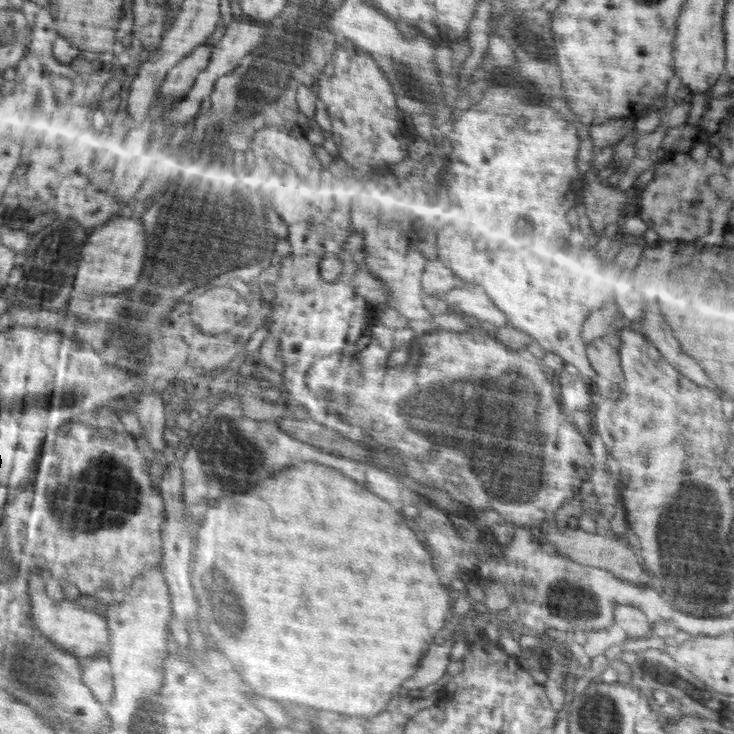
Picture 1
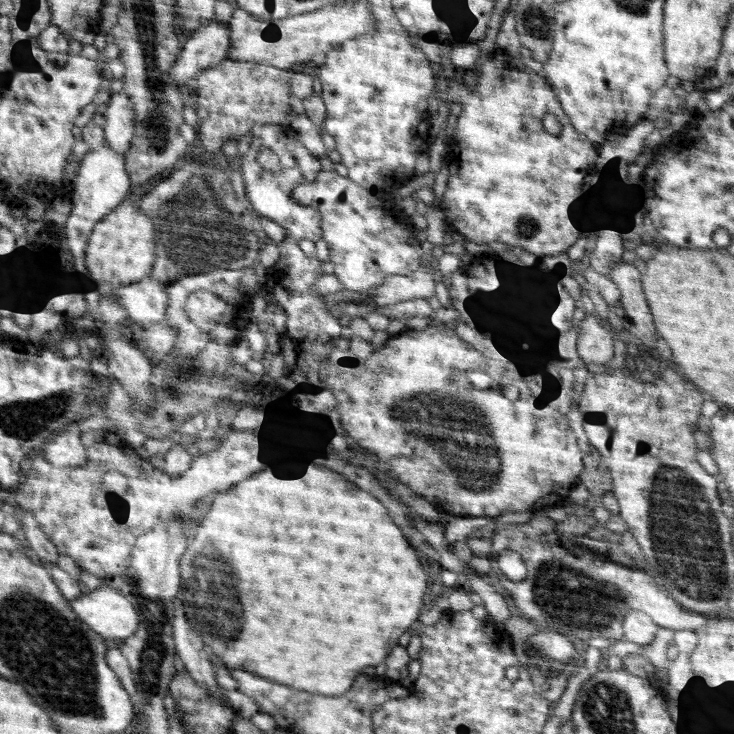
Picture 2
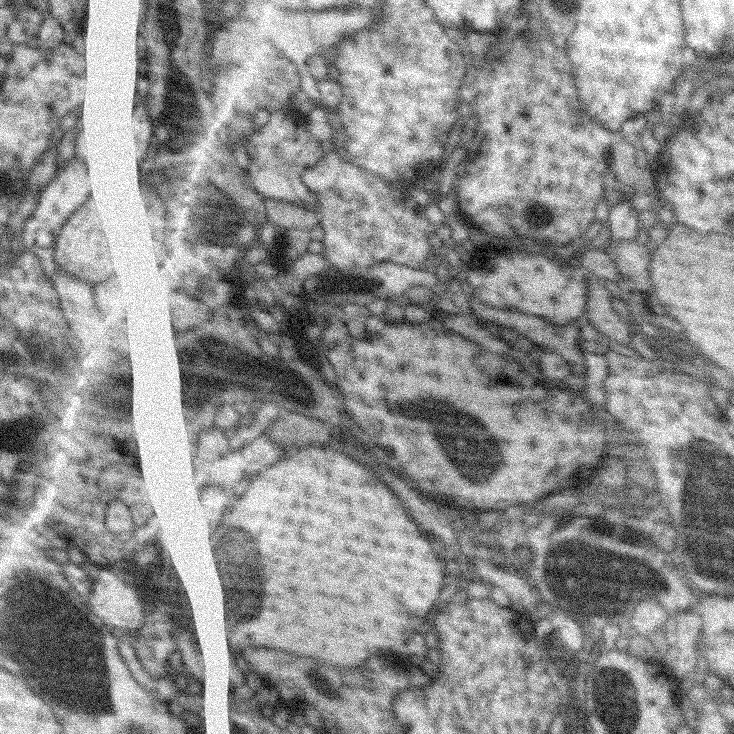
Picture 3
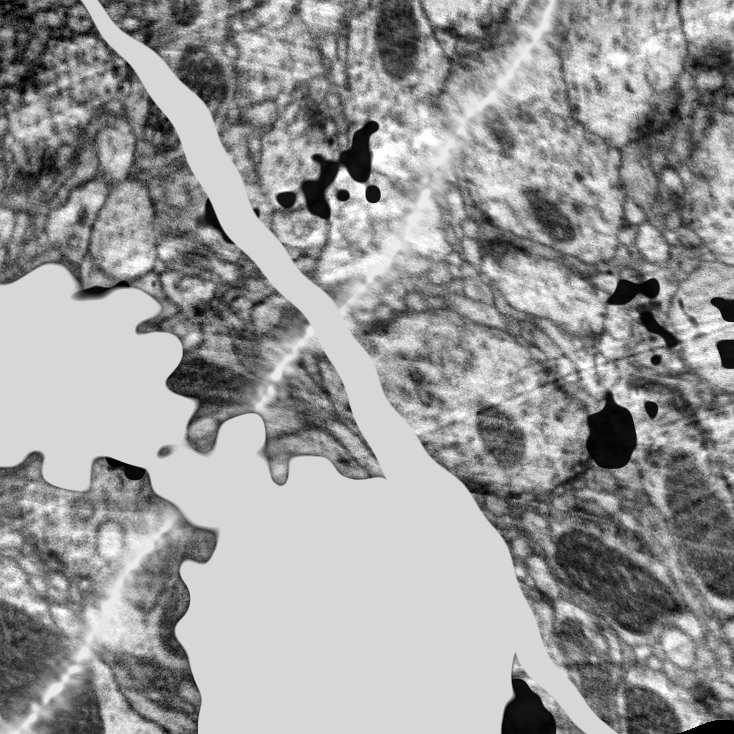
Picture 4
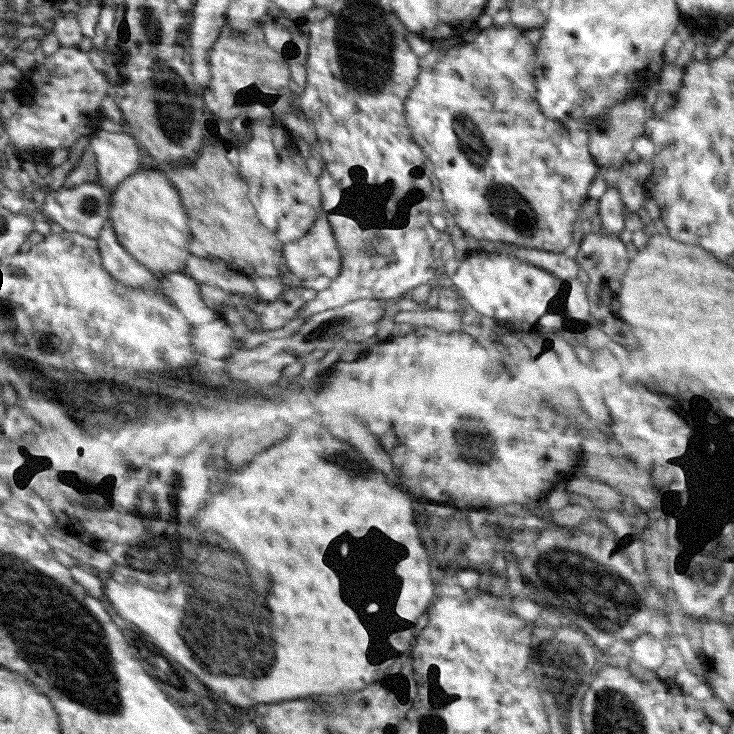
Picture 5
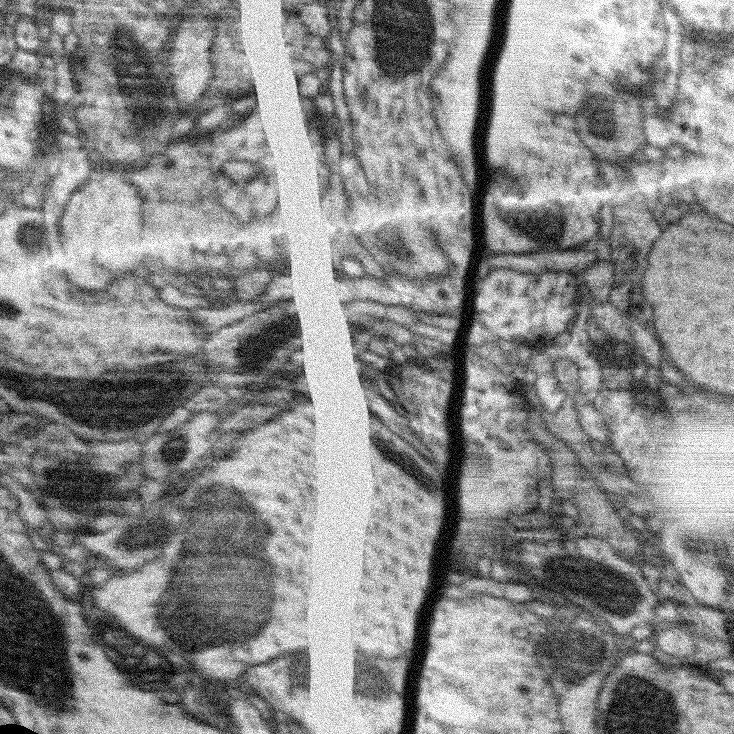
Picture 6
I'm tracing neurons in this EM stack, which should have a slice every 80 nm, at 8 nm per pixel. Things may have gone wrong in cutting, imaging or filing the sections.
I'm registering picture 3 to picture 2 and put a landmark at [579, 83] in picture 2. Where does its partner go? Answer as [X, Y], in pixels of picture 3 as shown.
[599, 70]

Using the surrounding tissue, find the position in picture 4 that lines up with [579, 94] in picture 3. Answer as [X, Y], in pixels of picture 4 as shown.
[577, 104]

